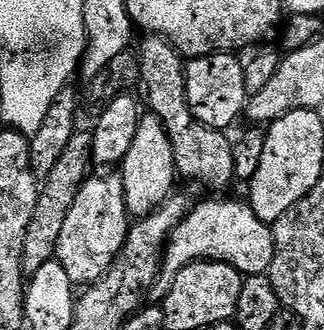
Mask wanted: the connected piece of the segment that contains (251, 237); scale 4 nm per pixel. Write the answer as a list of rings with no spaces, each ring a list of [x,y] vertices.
[[[206,200],[203,204],[195,203],[190,213],[185,216],[172,230],[172,234],[166,243],[166,255],[162,258],[162,269],[156,278],[156,282],[150,291],[150,300],[161,302],[168,294],[172,282],[176,282],[176,274],[184,270],[184,266],[194,264],[197,260],[215,260],[231,264],[236,271],[242,273],[243,277],[265,276],[272,266],[274,257],[274,230],[271,225],[266,224],[250,209],[249,203],[238,200]]]

